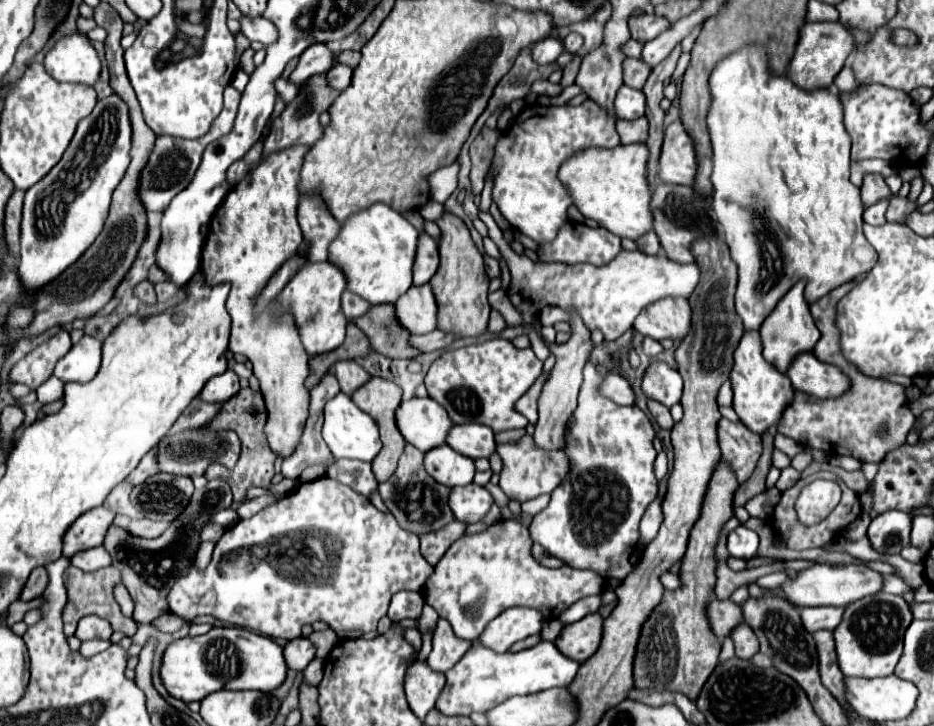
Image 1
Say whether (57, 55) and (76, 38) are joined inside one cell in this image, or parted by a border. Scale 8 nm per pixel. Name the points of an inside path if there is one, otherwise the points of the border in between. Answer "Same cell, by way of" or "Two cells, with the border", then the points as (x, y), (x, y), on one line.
Same cell, by way of (70, 51)

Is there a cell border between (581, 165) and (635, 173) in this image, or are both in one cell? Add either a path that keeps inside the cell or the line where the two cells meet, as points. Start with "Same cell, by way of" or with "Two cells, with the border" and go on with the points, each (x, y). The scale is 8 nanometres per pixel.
Same cell, by way of (616, 174)

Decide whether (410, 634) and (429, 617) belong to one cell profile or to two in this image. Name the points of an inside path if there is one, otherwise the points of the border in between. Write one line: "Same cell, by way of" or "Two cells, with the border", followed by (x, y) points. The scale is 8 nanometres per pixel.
Two cells, with the border (417, 660), (417, 657), (422, 647), (422, 635), (418, 628)

